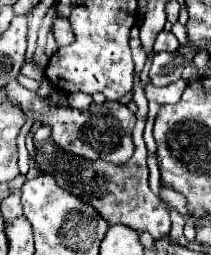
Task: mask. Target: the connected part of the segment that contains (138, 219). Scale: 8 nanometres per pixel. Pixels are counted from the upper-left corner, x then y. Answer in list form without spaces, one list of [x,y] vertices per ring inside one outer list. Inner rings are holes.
[[[139,17],[136,24],[130,31],[130,47],[132,50],[133,60],[136,68],[134,84],[133,84],[133,101],[136,103],[138,110],[136,112],[136,125],[132,135],[134,135],[134,155],[124,163],[124,165],[112,165],[108,161],[102,159],[94,159],[94,161],[86,161],[82,157],[76,157],[72,153],[66,153],[64,149],[60,149],[52,139],[46,139],[42,143],[34,143],[36,155],[30,157],[34,161],[34,165],[40,169],[42,175],[52,175],[56,179],[58,185],[62,185],[62,189],[68,189],[70,193],[74,193],[76,197],[80,197],[82,201],[86,201],[88,205],[92,205],[98,215],[108,221],[110,225],[126,225],[134,231],[148,231],[154,239],[164,237],[170,231],[170,207],[158,199],[158,195],[152,193],[150,185],[148,185],[148,165],[146,165],[146,145],[144,145],[143,132],[148,113],[148,100],[144,89],[140,82],[140,72],[147,61],[147,56],[141,48],[140,42],[140,26],[142,18]]]

